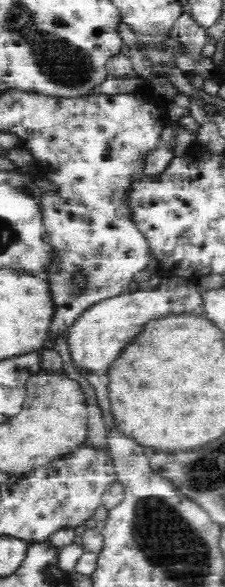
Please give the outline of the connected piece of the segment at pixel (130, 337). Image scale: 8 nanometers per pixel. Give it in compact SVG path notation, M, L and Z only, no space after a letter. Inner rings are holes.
M162 275L161 283L155 289L138 289L138 291L130 293L126 292L107 298L106 300L93 304L85 313L82 313L77 321L73 324L73 328L69 329L69 336L67 338L67 344L71 352L71 357L77 366L83 366L83 368L89 368L96 374L106 374L108 366L120 356L120 352L134 342L134 338L144 332L144 326L154 322L154 320L160 320L160 318L168 318L168 316L176 316L176 314L194 314L198 310L198 316L205 312L205 302L203 294L198 292L193 282L190 282L184 277Z

